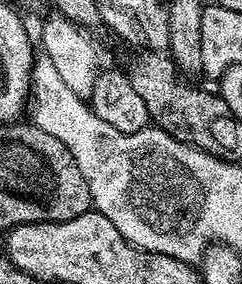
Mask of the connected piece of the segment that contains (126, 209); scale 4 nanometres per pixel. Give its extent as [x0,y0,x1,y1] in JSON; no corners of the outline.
[31,54,215,265]

